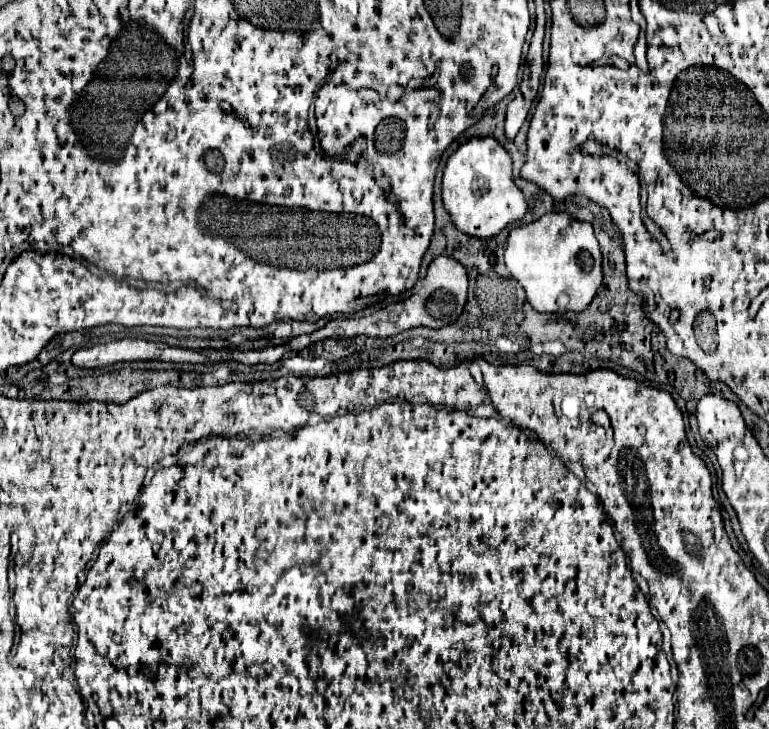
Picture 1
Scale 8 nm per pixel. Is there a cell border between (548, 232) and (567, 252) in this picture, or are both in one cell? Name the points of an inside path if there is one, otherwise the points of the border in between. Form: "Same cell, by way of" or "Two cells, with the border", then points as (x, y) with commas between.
Same cell, by way of (553, 247)

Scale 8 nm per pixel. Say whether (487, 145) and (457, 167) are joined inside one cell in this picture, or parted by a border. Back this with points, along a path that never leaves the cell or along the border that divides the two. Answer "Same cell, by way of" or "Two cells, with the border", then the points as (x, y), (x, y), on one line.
Same cell, by way of (471, 159), (467, 164)

